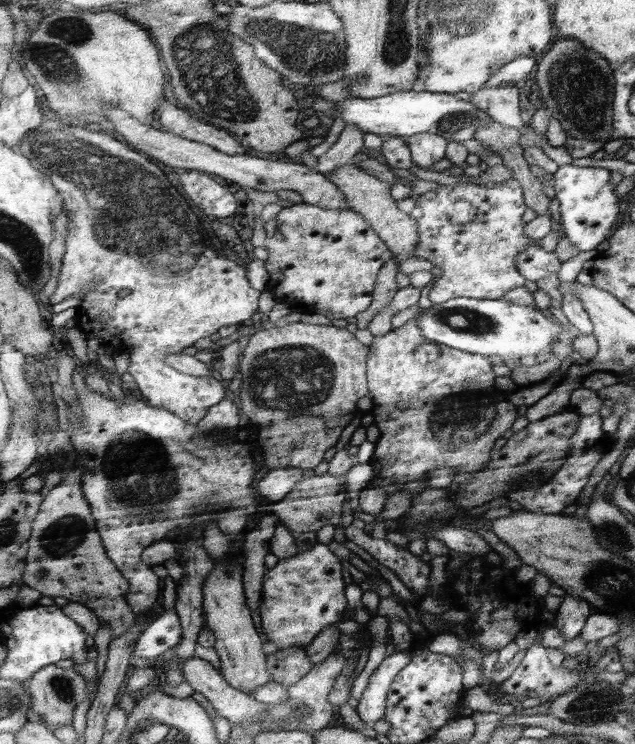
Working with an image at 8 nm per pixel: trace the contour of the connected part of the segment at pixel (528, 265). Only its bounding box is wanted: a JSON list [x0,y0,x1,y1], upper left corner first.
[518,245,563,282]

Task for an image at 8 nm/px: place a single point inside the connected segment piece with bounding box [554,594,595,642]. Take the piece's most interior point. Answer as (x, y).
(572, 615)

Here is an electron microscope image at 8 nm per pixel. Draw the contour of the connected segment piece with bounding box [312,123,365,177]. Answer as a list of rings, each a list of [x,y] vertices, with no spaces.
[[[350,123],[342,132],[329,151],[318,157],[318,165],[312,172],[322,173],[328,177],[336,172],[336,168],[352,163],[354,155],[361,150],[364,143],[364,132]]]

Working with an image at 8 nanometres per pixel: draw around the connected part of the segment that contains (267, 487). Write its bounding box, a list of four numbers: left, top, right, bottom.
[256,466,304,504]

